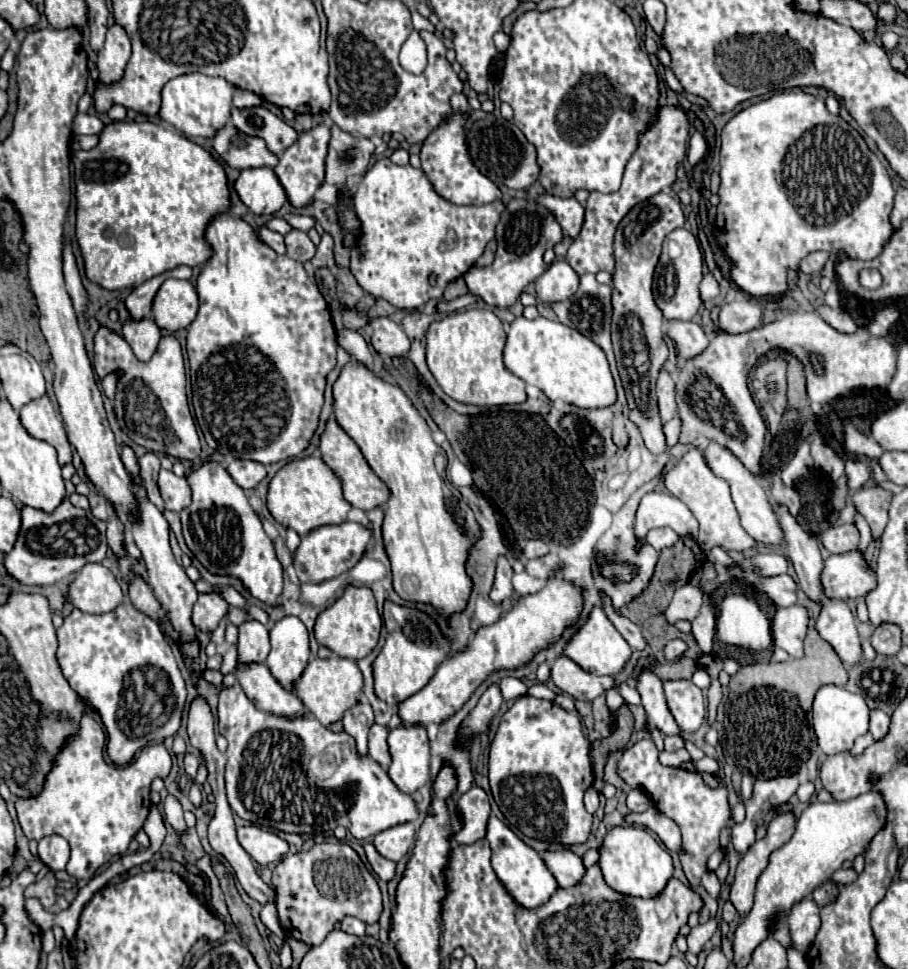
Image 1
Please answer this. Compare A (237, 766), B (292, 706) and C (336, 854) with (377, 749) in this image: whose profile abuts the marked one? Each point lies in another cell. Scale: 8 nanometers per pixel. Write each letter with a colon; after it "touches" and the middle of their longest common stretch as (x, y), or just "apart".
A: touches (377, 763)
B: apart
C: apart

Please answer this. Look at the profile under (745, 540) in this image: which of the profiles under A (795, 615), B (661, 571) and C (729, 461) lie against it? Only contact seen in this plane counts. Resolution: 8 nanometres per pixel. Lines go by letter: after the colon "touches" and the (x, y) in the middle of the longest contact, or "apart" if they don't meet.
A: apart
B: touches (700, 547)
C: touches (730, 497)

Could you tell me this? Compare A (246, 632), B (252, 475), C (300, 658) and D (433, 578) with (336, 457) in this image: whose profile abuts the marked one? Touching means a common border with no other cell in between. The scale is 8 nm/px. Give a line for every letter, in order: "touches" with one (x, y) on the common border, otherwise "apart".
A: apart
B: apart
C: apart
D: touches (365, 458)

